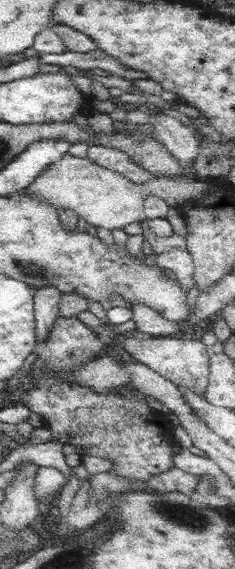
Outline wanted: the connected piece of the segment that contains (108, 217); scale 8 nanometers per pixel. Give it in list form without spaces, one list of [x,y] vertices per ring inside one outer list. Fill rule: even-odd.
[[[65,154],[59,162],[47,166],[25,191],[29,195],[41,196],[56,209],[72,208],[76,215],[96,228],[109,231],[123,229],[135,222],[146,219],[143,201],[147,195],[155,195],[168,202],[170,207],[181,204],[185,199],[205,195],[209,192],[208,184],[199,180],[184,180],[181,178],[149,179],[145,184],[133,184],[123,178],[118,172],[111,172],[98,167],[85,157]]]

